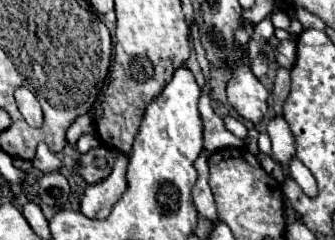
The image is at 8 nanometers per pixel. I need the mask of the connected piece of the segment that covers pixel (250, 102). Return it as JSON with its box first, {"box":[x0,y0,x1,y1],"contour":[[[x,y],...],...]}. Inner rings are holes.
{"box":[227,28,269,122],"contour":[[[251,28],[237,32],[237,40],[243,44],[245,54],[243,54],[243,60],[237,62],[237,66],[233,70],[233,78],[227,84],[227,100],[239,112],[239,116],[243,116],[251,122],[259,122],[267,112],[269,92],[251,74],[251,70],[247,66],[247,42],[251,40],[251,34],[253,34]]]}

